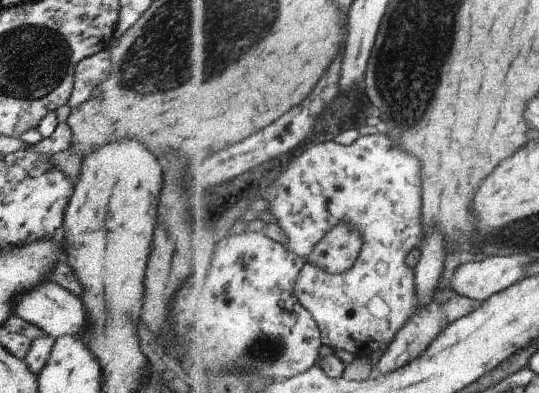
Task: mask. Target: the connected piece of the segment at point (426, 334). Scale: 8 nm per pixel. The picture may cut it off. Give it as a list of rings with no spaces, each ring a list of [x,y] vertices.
[[[456,294],[445,304],[433,302],[431,306],[427,306],[427,310],[423,310],[423,314],[413,316],[405,324],[405,327],[397,332],[396,340],[393,340],[393,343],[383,352],[375,364],[373,377],[395,372],[395,370],[399,370],[399,368],[410,364],[415,358],[422,356],[429,349],[433,340],[441,334],[443,328],[447,329],[453,322],[464,318],[467,314],[471,314],[471,312],[477,310],[481,304],[482,302],[479,302],[479,300],[471,300],[471,298],[467,298],[467,296]]]

